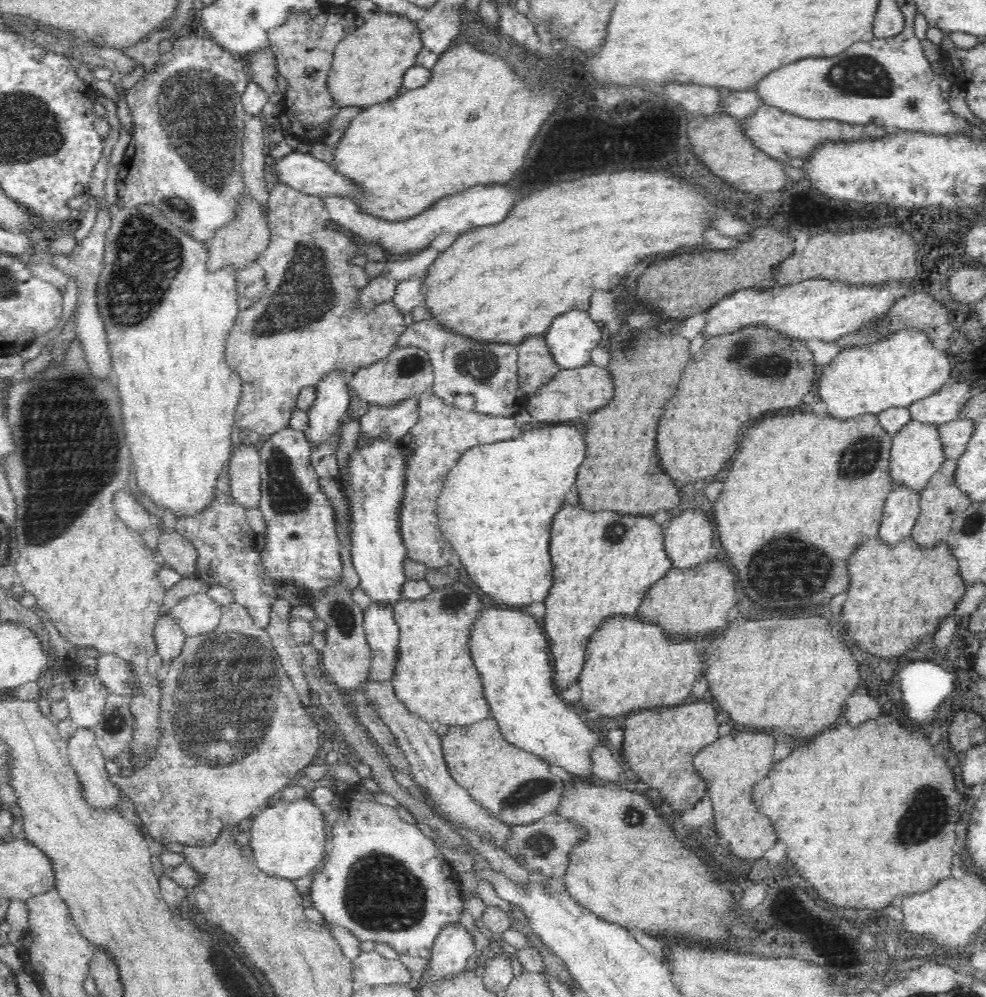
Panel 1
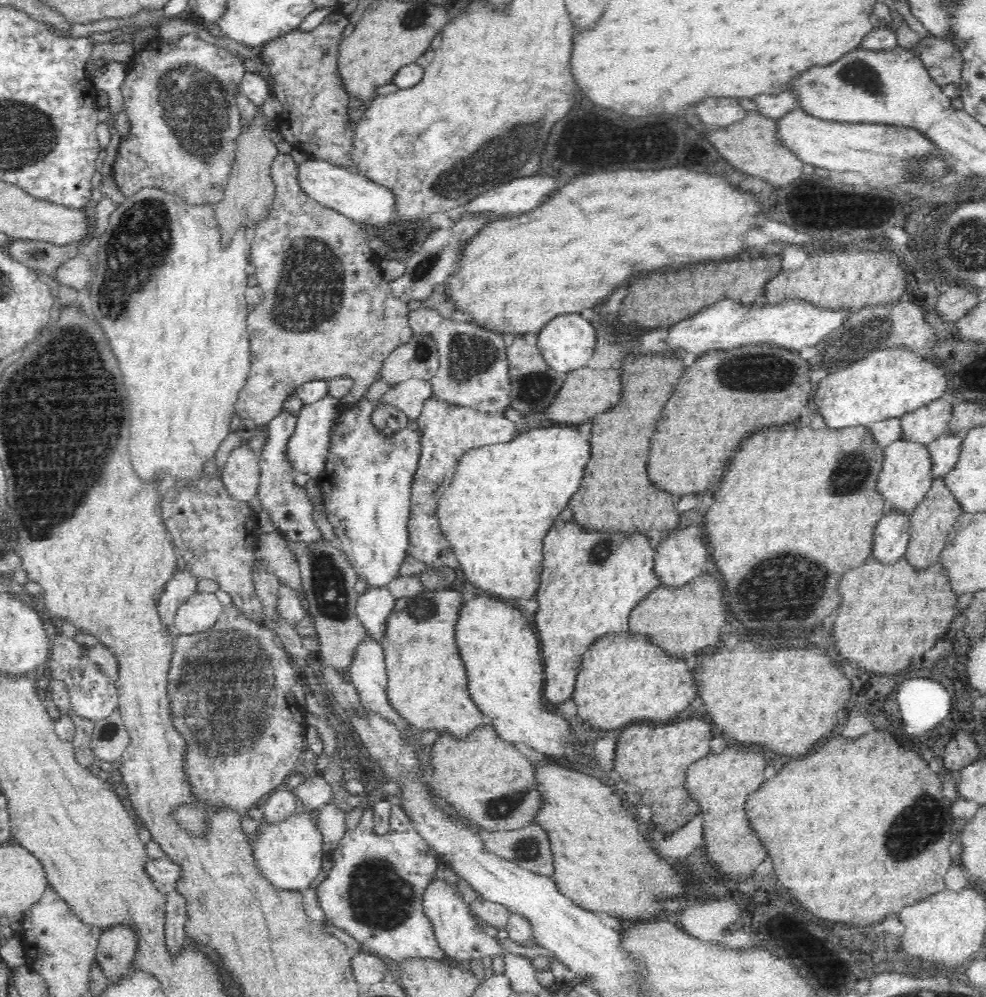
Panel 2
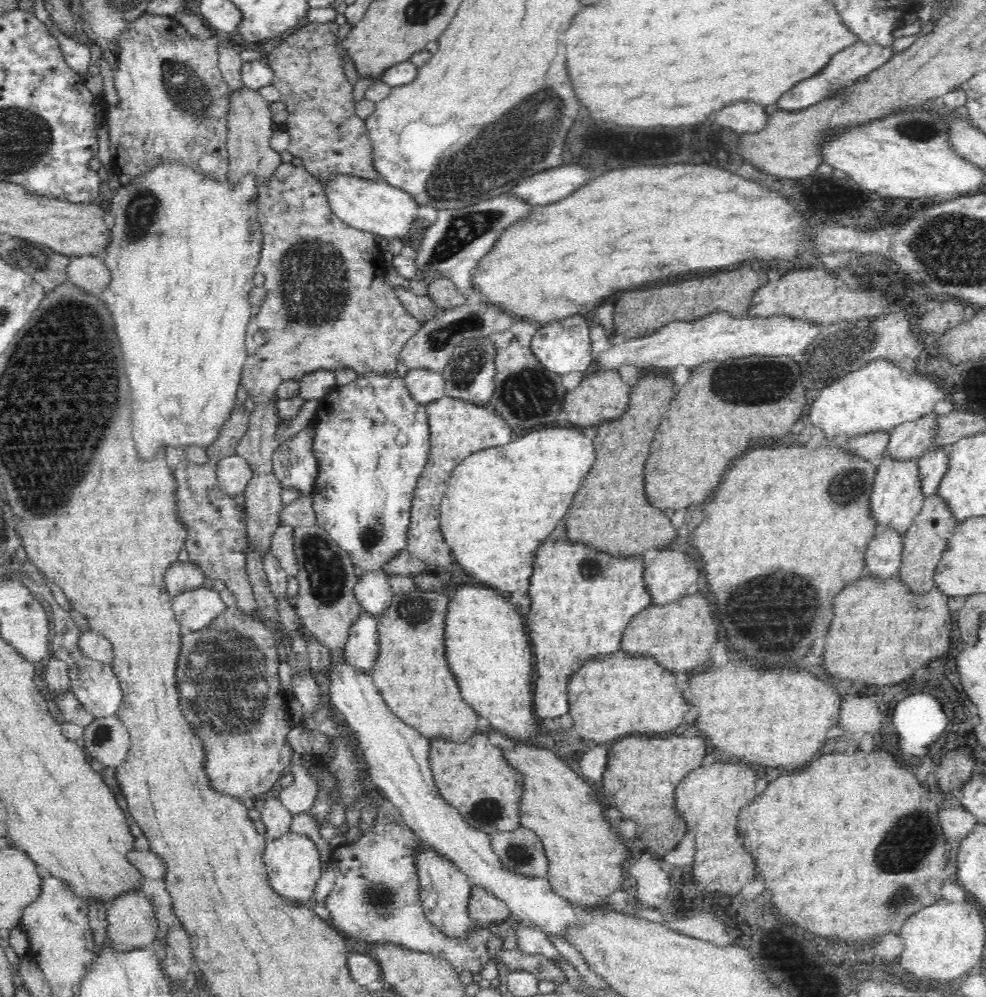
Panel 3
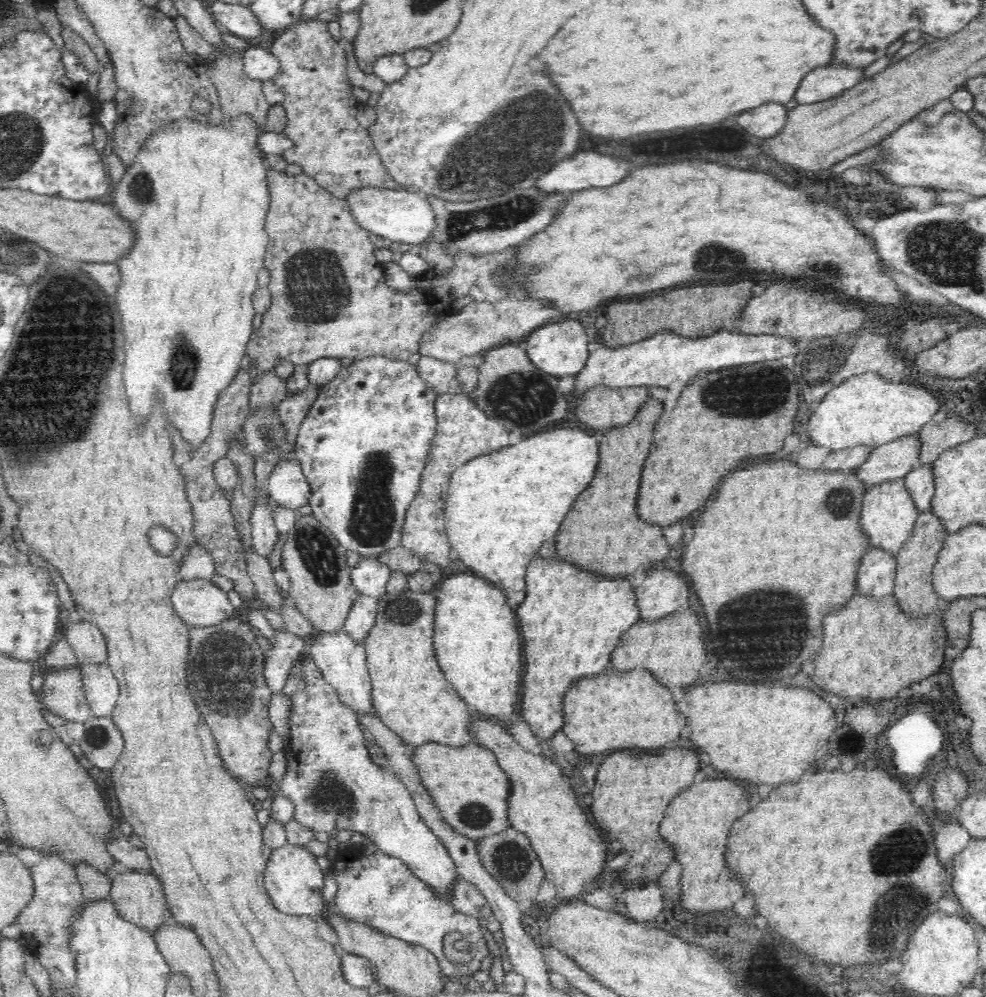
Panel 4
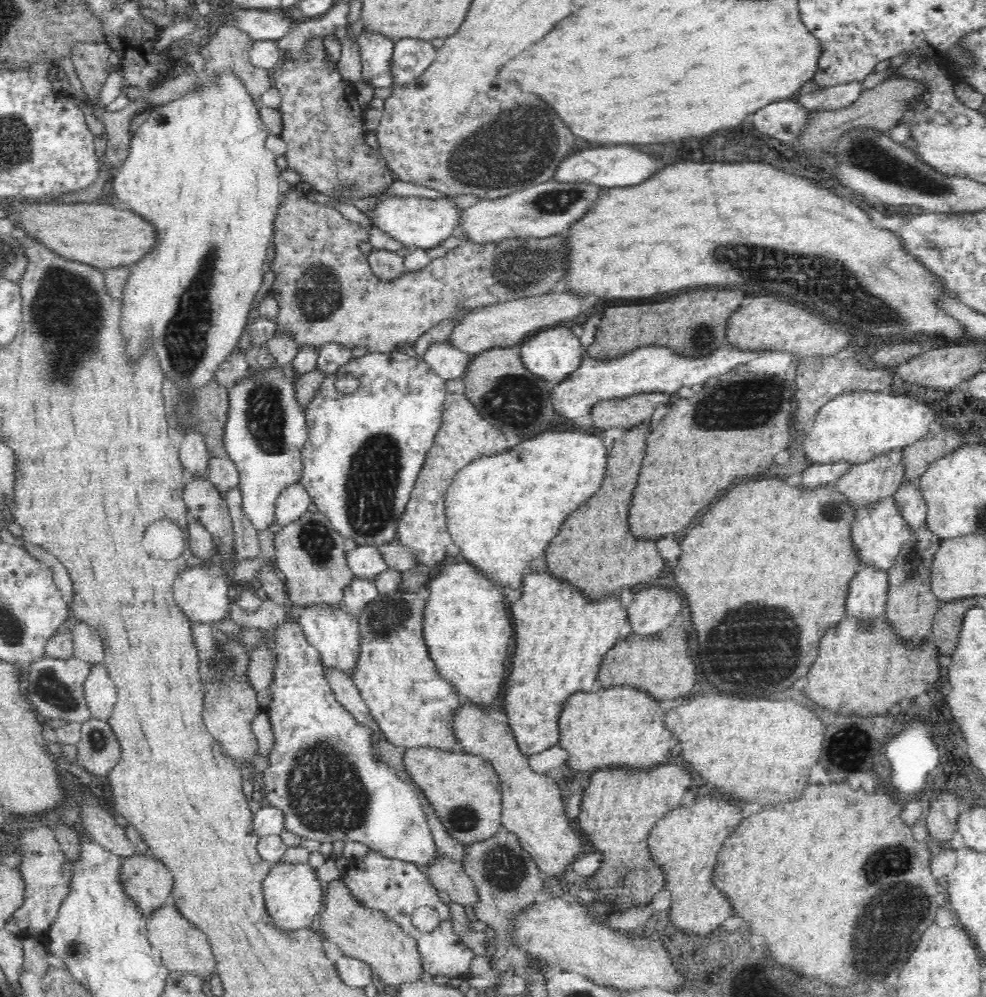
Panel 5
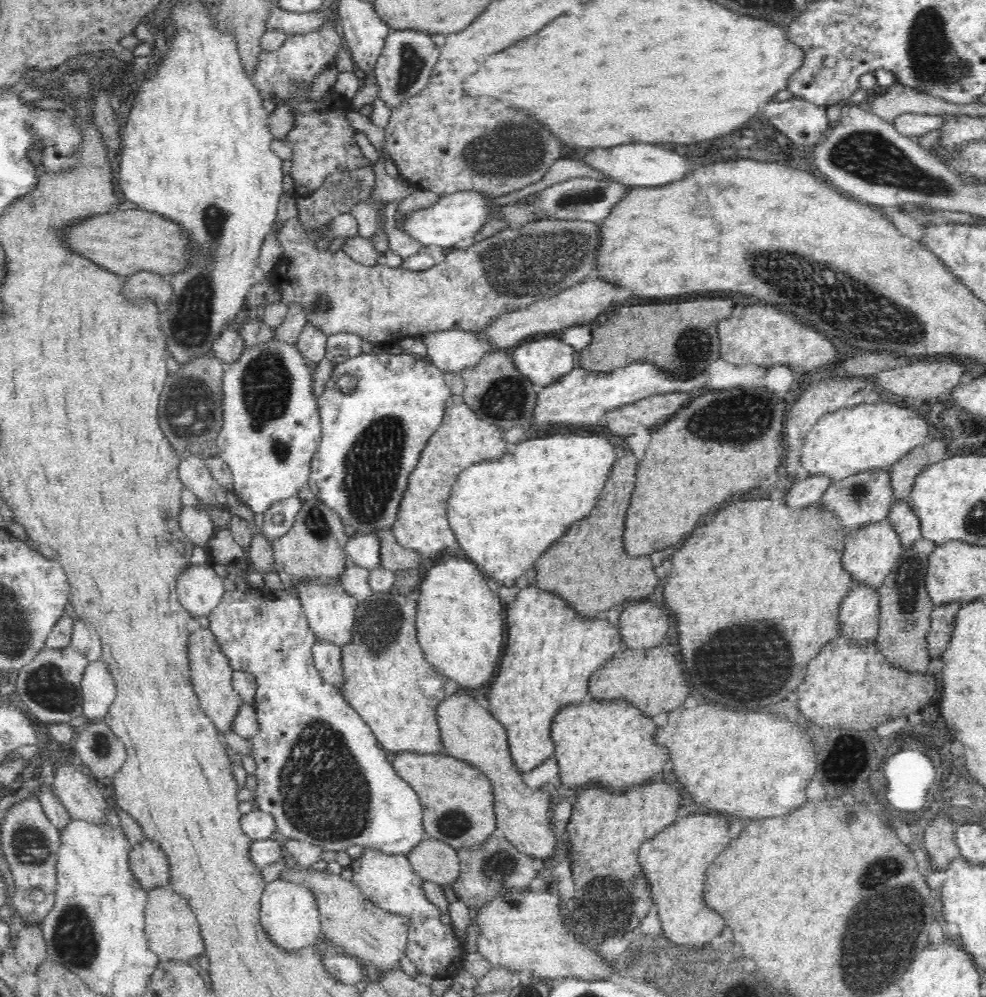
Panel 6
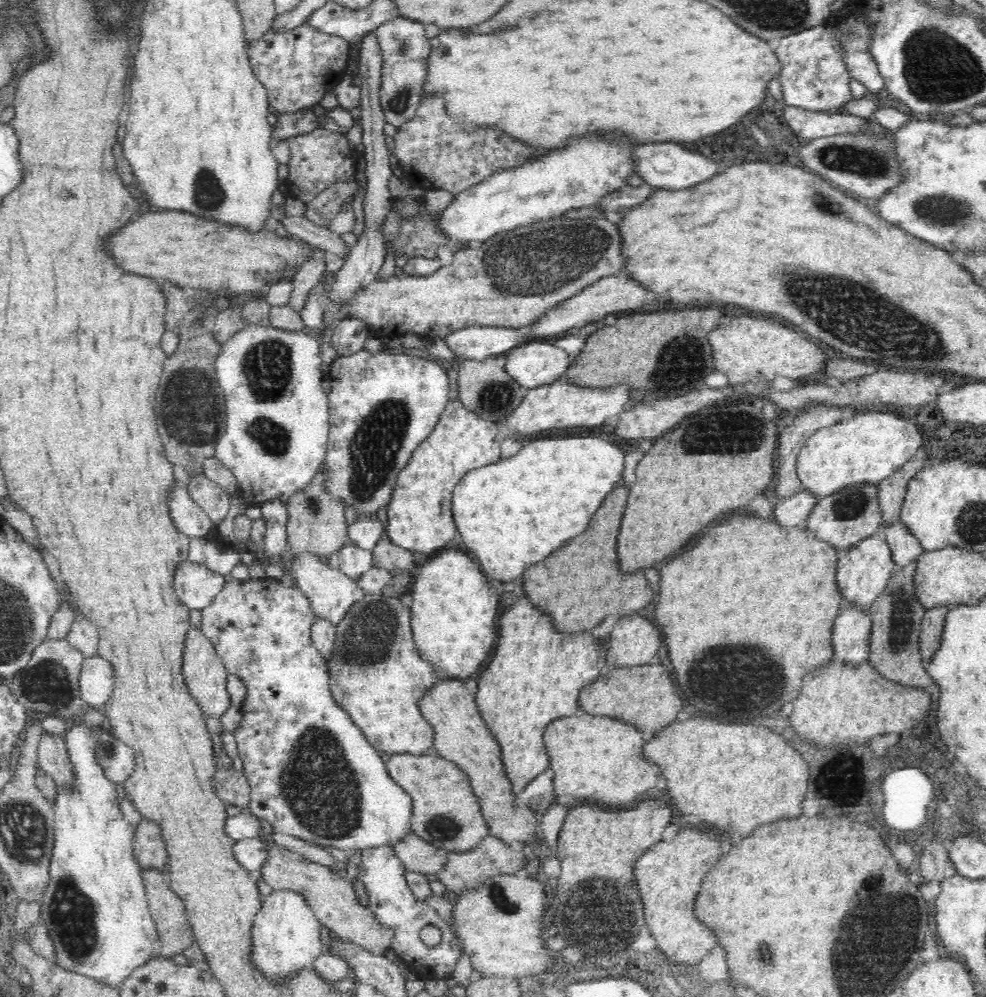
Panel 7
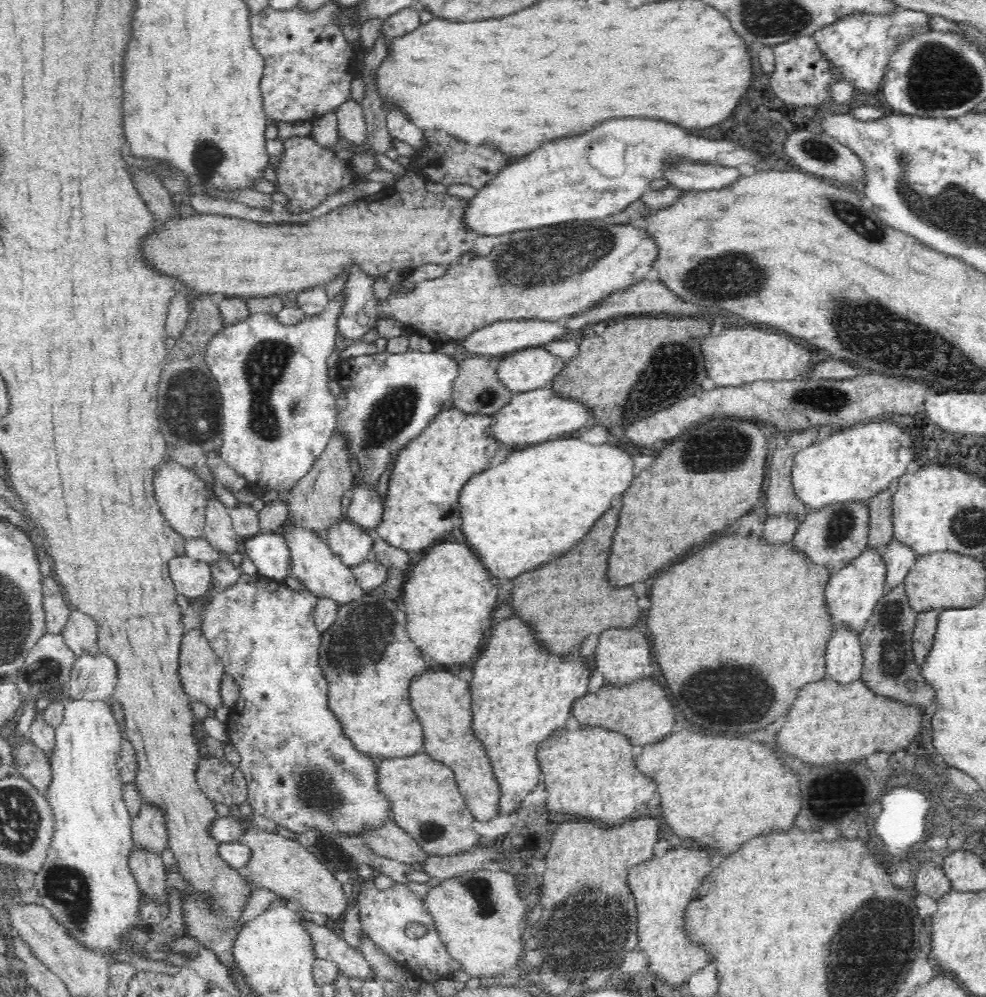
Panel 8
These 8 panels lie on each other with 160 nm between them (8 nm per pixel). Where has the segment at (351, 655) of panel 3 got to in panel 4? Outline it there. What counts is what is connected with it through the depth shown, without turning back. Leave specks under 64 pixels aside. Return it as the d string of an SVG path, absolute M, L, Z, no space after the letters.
M358 592L358 598L354 602L352 612L348 614L343 630L356 644L364 645L366 638L370 636L370 630L376 624L378 601L375 598L367 598Z

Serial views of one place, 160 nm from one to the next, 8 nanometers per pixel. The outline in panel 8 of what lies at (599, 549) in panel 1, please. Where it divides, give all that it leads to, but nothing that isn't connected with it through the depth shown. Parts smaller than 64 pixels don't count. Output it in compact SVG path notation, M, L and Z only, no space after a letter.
M518 614L498 622L494 626L492 638L488 640L486 652L478 662L474 660L474 677L468 685L471 691L472 729L485 745L487 754L492 759L494 775L500 783L500 813L516 811L520 808L526 795L535 790L542 778L542 769L538 761L540 744L557 728L565 726L572 715L574 702L588 693L588 684L594 672L591 661L584 660L580 652L572 652L566 656L550 654L542 642L538 640L534 628L522 620Z

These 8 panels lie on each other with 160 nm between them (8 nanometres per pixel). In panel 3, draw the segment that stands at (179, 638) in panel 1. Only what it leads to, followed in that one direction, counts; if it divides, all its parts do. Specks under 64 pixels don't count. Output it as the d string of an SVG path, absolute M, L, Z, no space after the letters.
M176 561L165 572L163 581L167 595L172 600L182 592L200 588L205 579L202 571L193 562Z

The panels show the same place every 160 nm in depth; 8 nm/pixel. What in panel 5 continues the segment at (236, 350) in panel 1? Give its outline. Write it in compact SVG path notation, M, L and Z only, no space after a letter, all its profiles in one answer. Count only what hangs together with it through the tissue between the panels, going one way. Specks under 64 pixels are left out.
M296 185L284 186L282 189L282 198L280 200L280 206L278 206L278 212L276 212L276 218L274 218L274 260L272 260L272 272L274 272L274 282L270 290L271 297L278 303L279 309L275 316L275 333L278 335L284 335L284 337L290 337L296 346L304 348L307 346L311 350L318 351L322 346L326 346L329 343L334 343L343 346L344 348L368 348L369 353L373 352L398 352L406 346L415 346L416 342L420 340L420 337L428 332L431 328L438 325L445 319L454 320L455 324L458 324L459 320L470 309L476 307L482 307L484 305L498 304L506 302L507 300L516 300L531 296L544 295L549 292L557 282L558 276L562 276L562 244L564 244L565 238L563 235L556 234L548 238L506 238L502 242L490 242L488 244L474 244L473 242L462 242L458 244L456 248L448 251L443 258L436 258L423 269L417 272L407 272L398 280L390 280L390 282L384 282L374 275L371 268L369 258L360 250L360 244L369 242L370 229L364 226L359 226L353 220L348 220L336 208L330 208L322 202L314 202L310 200L308 196L305 196L301 190L298 190Z

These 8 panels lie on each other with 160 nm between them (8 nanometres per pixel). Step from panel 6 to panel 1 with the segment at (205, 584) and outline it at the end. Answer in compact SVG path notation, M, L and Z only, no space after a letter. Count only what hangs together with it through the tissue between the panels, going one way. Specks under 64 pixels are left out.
M206 593L191 594L173 605L169 617L188 639L216 630L221 621L221 606Z

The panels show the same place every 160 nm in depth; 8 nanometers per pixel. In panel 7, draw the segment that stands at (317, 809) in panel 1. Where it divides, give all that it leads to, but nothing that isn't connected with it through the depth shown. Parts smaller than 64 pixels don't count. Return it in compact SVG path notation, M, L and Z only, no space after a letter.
M273 889L265 896L260 910L255 916L252 928L253 964L274 977L276 981L287 979L297 970L313 964L317 956L324 952L322 923L307 903L306 897L294 889Z

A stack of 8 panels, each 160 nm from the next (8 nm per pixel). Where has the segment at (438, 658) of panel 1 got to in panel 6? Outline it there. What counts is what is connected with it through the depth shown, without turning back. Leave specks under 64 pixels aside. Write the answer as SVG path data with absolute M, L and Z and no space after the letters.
M375 592L370 598L358 602L354 638L341 649L346 678L341 694L377 736L382 748L395 754L405 751L426 754L445 752L437 713L447 700L444 686L447 679L428 662L420 646L416 628L418 605L415 595Z

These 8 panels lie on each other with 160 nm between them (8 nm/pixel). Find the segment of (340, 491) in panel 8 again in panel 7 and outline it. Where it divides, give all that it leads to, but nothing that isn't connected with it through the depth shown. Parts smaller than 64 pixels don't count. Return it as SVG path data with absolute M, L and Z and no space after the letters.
M322 464L317 476L310 481L304 490L296 492L286 499L288 513L290 513L287 526L287 543L282 554L280 554L280 562L266 566L266 577L278 580L282 578L293 559L300 554L313 554L322 562L327 562L330 556L346 546L346 542L349 540L347 533L349 525L346 523L346 517L344 517L344 506L323 491L324 478L326 478L326 470L323 470Z

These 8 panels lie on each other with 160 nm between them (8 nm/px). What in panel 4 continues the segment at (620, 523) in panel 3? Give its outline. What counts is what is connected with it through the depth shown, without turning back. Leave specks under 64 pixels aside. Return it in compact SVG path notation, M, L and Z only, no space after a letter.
M647 398L648 402L640 406L634 420L622 428L612 427L604 430L604 438L600 440L600 462L594 474L594 480L590 486L582 492L582 496L576 498L572 510L568 512L566 520L562 522L562 528L558 532L558 556L566 556L566 560L578 560L582 568L598 568L598 572L634 572L636 568L662 562L670 554L664 537L664 526L646 522L638 516L638 492L640 492L640 480L642 480L642 466L648 458L650 446L652 446L652 434L656 428L656 422L660 420L660 414L664 412L662 400Z

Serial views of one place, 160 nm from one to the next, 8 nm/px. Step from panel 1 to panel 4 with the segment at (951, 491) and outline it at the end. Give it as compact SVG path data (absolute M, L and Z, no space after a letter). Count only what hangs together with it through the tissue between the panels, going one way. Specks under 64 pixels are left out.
M934 511L920 513L914 523L911 537L904 542L897 552L897 568L895 578L895 590L892 592L898 597L900 607L906 613L923 615L924 613L936 613L938 594L933 587L933 570L938 555L942 550L949 532L942 525L940 517Z

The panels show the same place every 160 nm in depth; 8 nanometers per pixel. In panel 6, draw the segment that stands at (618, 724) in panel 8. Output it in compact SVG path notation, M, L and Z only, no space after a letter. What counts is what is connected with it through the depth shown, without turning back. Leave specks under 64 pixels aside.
M669 642L654 645L652 648L626 648L615 652L593 672L588 698L594 700L625 698L647 716L655 717L664 712L669 713L684 704L686 696L690 694L690 686L682 678L686 678L682 662L676 656L676 648Z

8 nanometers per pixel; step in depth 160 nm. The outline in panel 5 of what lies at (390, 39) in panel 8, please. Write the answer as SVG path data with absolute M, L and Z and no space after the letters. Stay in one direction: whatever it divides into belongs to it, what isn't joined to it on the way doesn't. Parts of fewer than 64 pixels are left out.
M406 38L394 43L394 85L409 83L424 72L434 62L435 50L426 40Z

